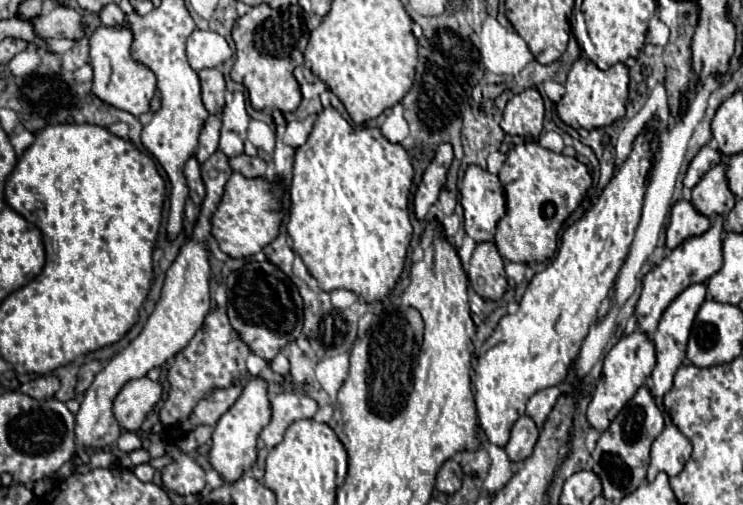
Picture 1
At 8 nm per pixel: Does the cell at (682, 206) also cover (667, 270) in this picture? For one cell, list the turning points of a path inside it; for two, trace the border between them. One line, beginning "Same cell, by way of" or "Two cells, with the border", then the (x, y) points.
Two cells, with the border (671, 249), (675, 249), (682, 241), (691, 236), (698, 236), (706, 232), (706, 229), (709, 229), (711, 224)

